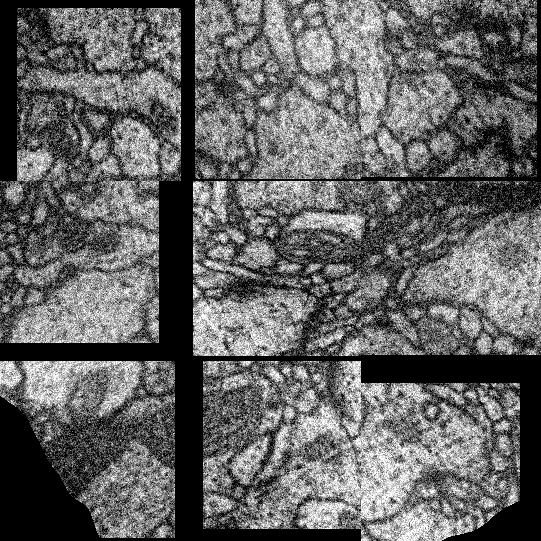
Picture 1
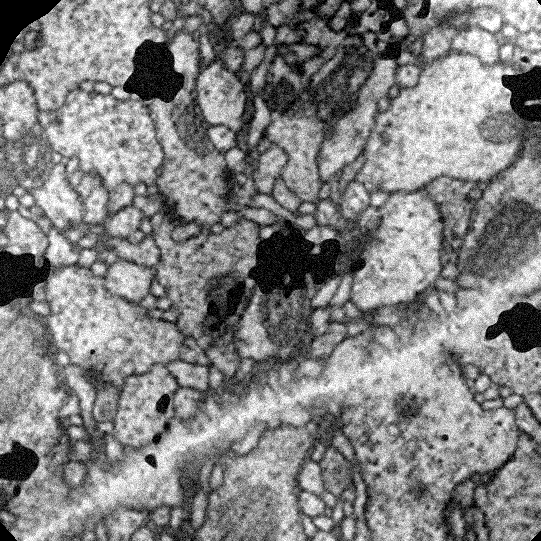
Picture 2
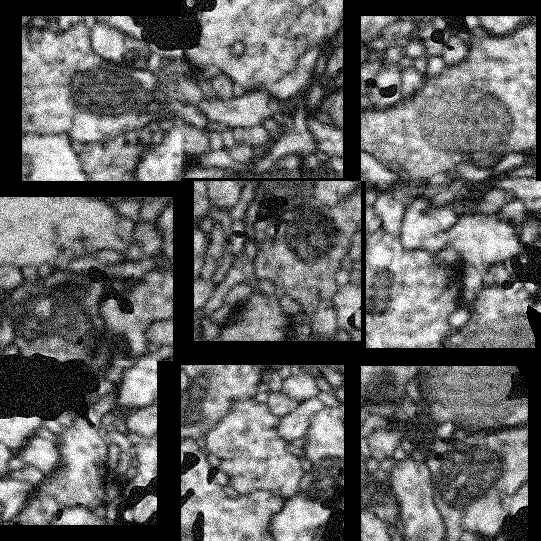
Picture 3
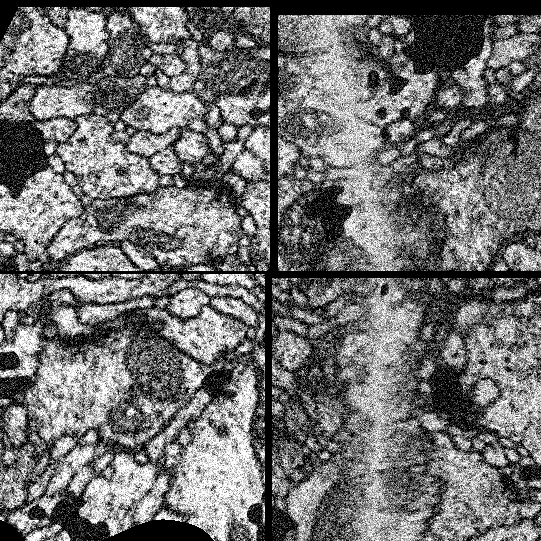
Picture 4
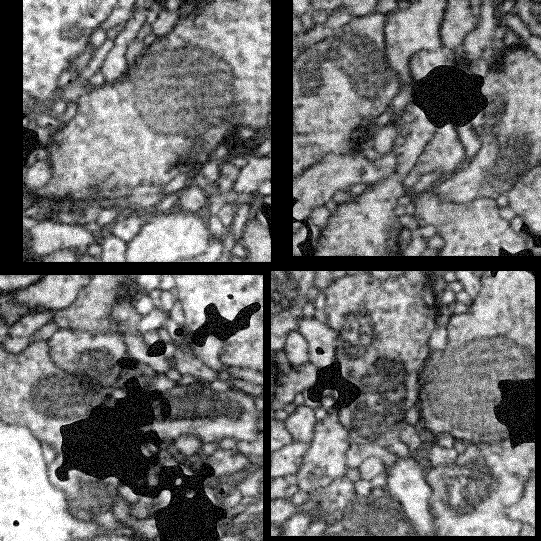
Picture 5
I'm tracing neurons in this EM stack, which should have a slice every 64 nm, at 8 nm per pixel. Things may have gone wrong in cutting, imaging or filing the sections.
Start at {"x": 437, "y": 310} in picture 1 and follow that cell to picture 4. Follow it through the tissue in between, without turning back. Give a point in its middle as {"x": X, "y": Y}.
{"x": 518, "y": 256}

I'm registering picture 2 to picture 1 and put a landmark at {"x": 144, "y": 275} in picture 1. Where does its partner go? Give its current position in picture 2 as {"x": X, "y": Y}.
{"x": 368, "y": 175}

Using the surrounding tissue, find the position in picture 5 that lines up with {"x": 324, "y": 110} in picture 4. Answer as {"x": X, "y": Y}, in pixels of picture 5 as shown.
{"x": 375, "y": 324}

